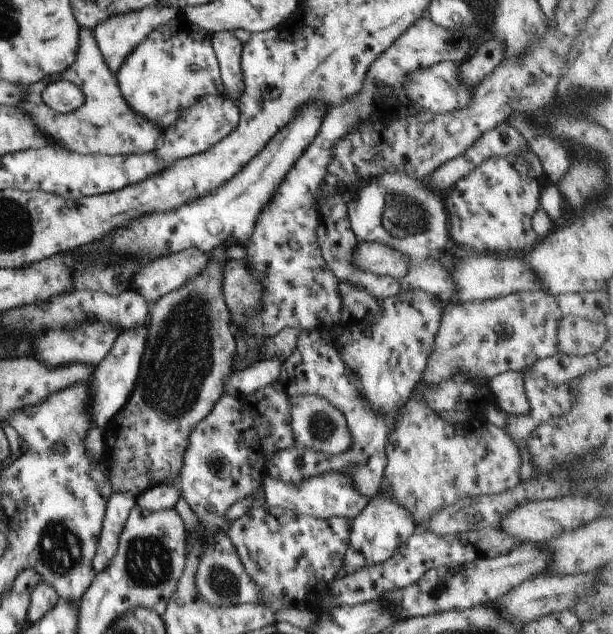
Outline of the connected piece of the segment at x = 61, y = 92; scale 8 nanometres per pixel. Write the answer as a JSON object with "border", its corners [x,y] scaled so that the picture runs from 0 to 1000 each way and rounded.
{"border":[[[108,126],[82,129],[72,144],[65,145],[65,155],[73,167],[91,177],[91,181],[117,177],[137,161],[137,151],[127,134],[116,132]]]}

